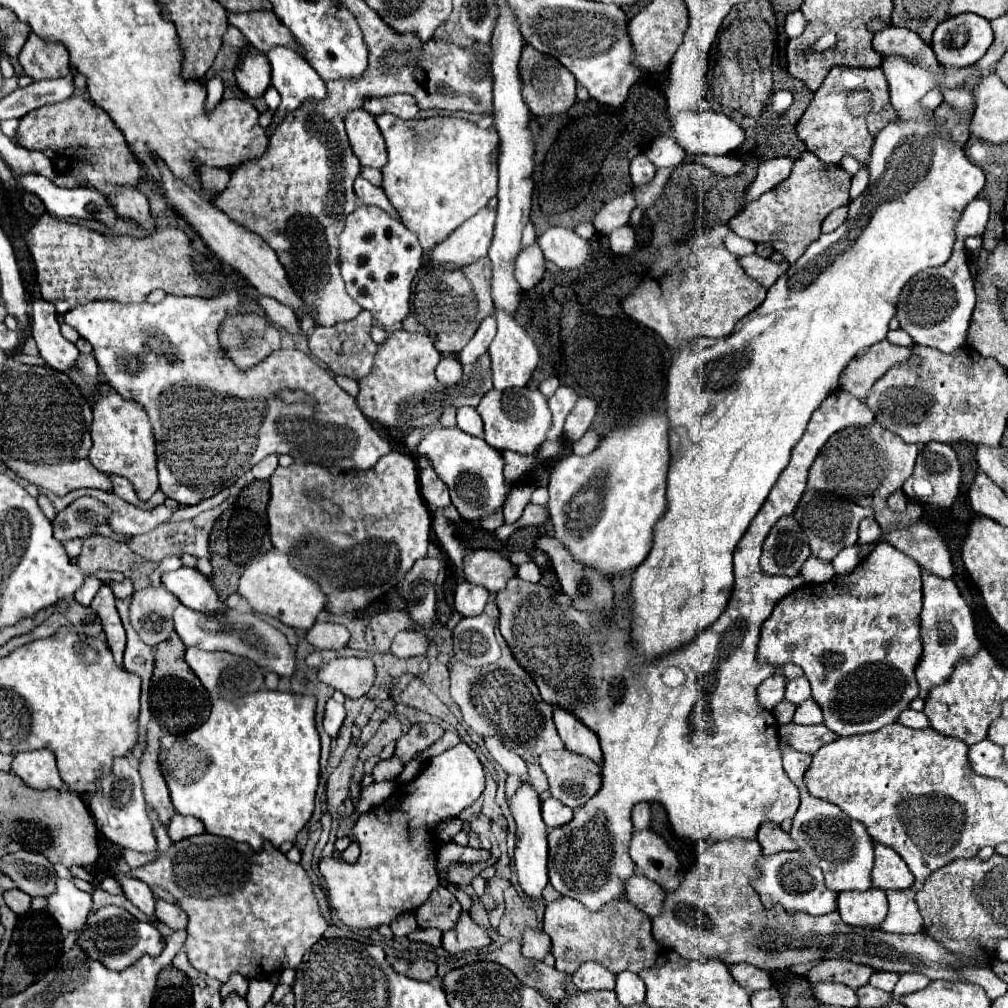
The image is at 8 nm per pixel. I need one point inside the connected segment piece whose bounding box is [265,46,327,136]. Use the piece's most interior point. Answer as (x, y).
(295, 80)

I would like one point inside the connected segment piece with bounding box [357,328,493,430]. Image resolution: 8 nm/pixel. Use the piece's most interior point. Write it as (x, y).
(401, 390)

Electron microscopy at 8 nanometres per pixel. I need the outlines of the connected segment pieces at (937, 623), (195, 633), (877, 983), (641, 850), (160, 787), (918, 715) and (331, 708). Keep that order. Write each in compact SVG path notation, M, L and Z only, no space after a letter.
M923 568L921 576L923 576L923 610L919 616L919 634L923 642L923 654L915 668L915 678L925 694L931 686L943 684L949 678L955 662L971 658L981 644L975 636L973 612L969 604L963 600L955 582L939 578Z
M177 606L173 612L175 632L185 646L197 646L201 650L223 650L253 660L261 670L275 672L279 678L291 678L295 672L295 650L289 646L283 632L257 618L253 612L237 612L227 608L225 612L195 612L187 606Z
M879 970L879 972L875 972L871 976L871 982L869 984L875 986L875 988L881 988L885 992L893 992L897 980L899 980L899 974L897 972L883 972L883 970Z
M651 830L633 834L629 854L639 872L657 882L665 892L677 890L685 878L685 870L681 868L675 852L665 844L661 836Z
M151 720L147 724L147 748L145 748L143 758L139 762L139 774L143 778L143 792L145 792L147 806L153 808L159 822L167 826L167 822L175 814L175 808L171 804L167 784L165 784L165 780L161 776L161 770L159 770L159 764L157 764L159 736L161 734L163 734L163 730L159 728L159 724Z
M911 708L903 710L903 712L899 714L899 720L897 720L897 722L899 722L899 724L905 724L905 726L909 726L909 728L927 728L927 726L929 726L925 714L923 714L923 712L915 712L915 710L911 710Z
M333 698L327 700L327 706L325 706L325 718L323 718L323 726L325 726L325 732L335 738L343 726L343 720L345 720L345 706L335 702Z

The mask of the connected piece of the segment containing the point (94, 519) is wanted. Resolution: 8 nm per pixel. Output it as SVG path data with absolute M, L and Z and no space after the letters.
M81 496L61 510L53 524L53 536L59 542L73 538L89 538L95 534L95 528L107 524L109 506L91 496Z

